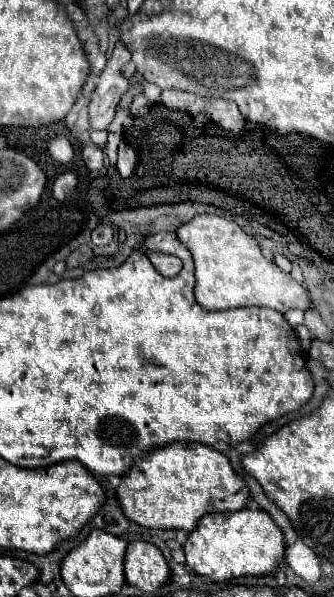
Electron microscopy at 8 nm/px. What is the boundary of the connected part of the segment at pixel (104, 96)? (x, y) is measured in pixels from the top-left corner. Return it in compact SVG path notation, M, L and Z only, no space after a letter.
M118 42L112 58L108 60L90 102L90 124L94 130L106 130L116 114L116 104L122 94L132 88L132 82L120 76L120 68L130 60L128 50Z

